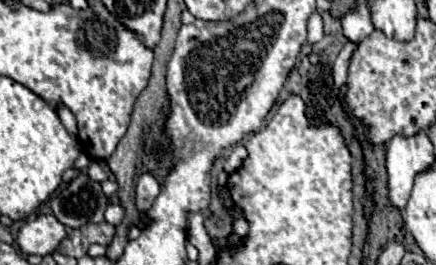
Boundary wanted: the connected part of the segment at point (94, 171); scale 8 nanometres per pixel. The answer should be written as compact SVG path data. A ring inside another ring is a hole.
M94 160L90 166L88 166L88 176L94 178L96 182L102 182L110 176L110 168L106 166L104 160Z

